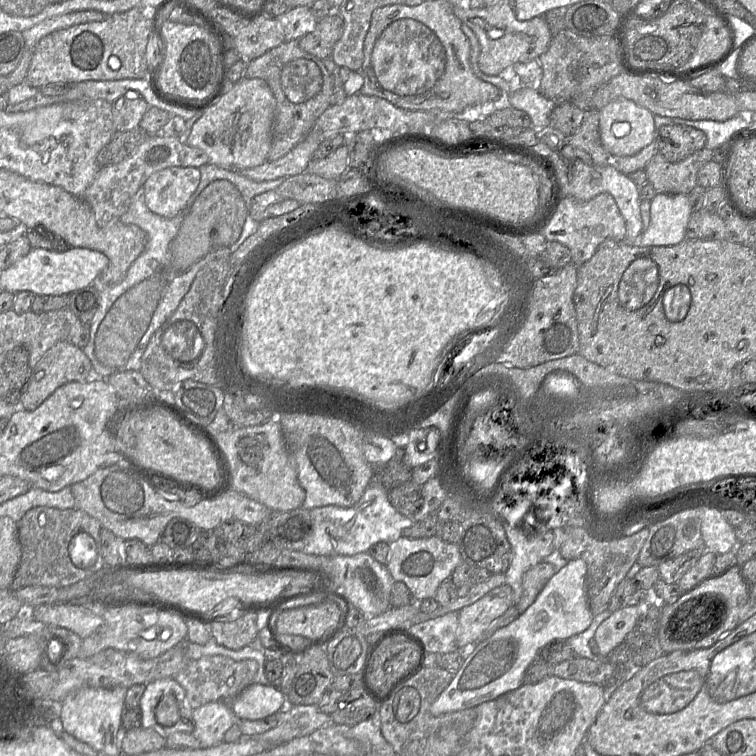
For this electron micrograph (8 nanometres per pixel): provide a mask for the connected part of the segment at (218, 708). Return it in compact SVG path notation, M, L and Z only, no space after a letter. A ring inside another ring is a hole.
M217 701L206 703L193 710L194 729L191 733L199 741L201 748L210 748L223 741L225 732L237 718L229 702Z

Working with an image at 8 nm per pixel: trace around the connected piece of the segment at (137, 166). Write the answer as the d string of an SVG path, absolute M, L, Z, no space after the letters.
M162 134L147 135L124 160L100 168L93 182L79 198L90 206L97 225L105 226L111 220L119 220L126 213L134 195L153 173L168 167L199 168L208 163L207 155L198 148Z

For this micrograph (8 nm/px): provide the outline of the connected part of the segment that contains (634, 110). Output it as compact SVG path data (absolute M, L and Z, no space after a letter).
M617 98L598 115L601 144L613 155L634 155L655 139L654 115L631 100Z

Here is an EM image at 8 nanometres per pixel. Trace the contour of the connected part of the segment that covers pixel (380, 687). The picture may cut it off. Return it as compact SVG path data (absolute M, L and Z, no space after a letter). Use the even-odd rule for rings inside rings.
M403 635L386 638L371 658L367 682L383 698L397 680L418 666L420 658L419 647L409 638Z

